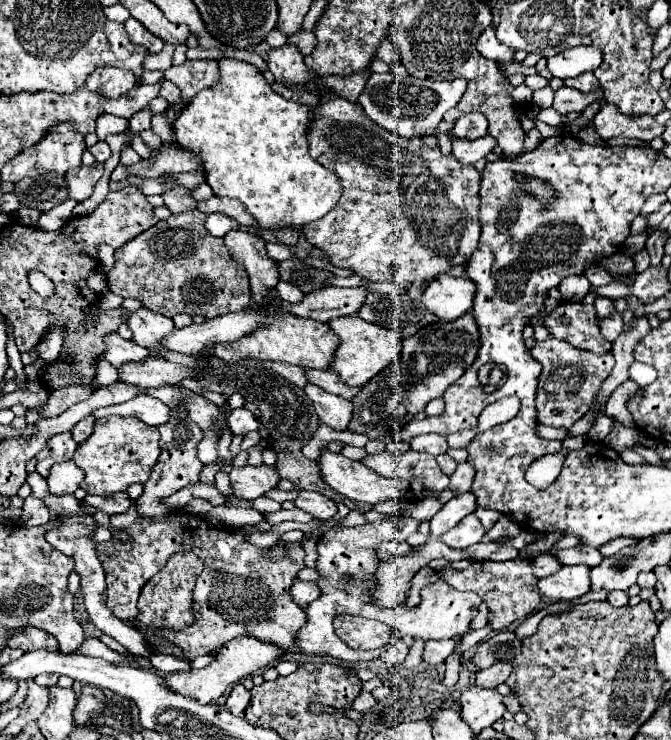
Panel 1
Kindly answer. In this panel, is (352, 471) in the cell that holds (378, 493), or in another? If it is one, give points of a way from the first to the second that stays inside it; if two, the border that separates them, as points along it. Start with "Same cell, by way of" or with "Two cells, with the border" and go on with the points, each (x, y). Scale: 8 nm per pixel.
Same cell, by way of (360, 484)

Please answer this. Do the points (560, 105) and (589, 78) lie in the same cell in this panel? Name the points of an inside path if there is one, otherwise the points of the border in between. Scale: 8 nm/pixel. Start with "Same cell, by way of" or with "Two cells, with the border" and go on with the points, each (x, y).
Two cells, with the border (565, 85), (569, 88), (574, 88), (586, 93), (595, 91), (600, 87)

